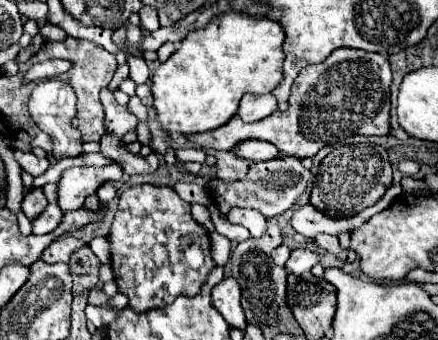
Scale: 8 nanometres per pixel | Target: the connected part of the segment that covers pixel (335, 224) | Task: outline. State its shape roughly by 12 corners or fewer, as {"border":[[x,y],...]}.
{"border":[[400,185],[356,217],[330,219],[312,205],[292,215],[292,227],[312,239],[318,233],[340,235],[368,223],[402,195]]}

